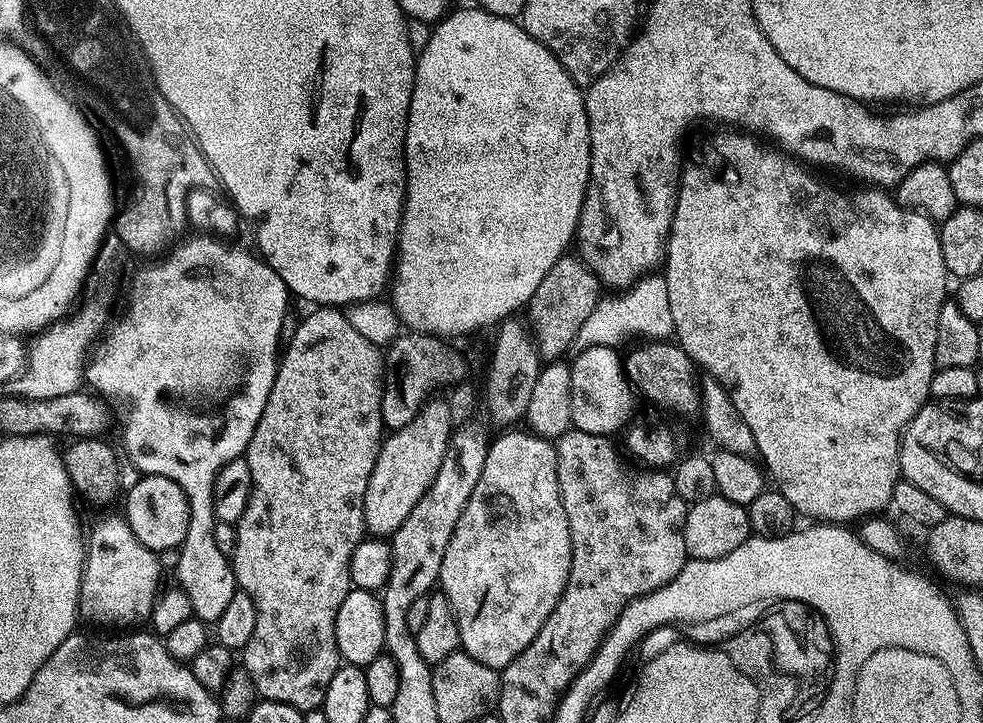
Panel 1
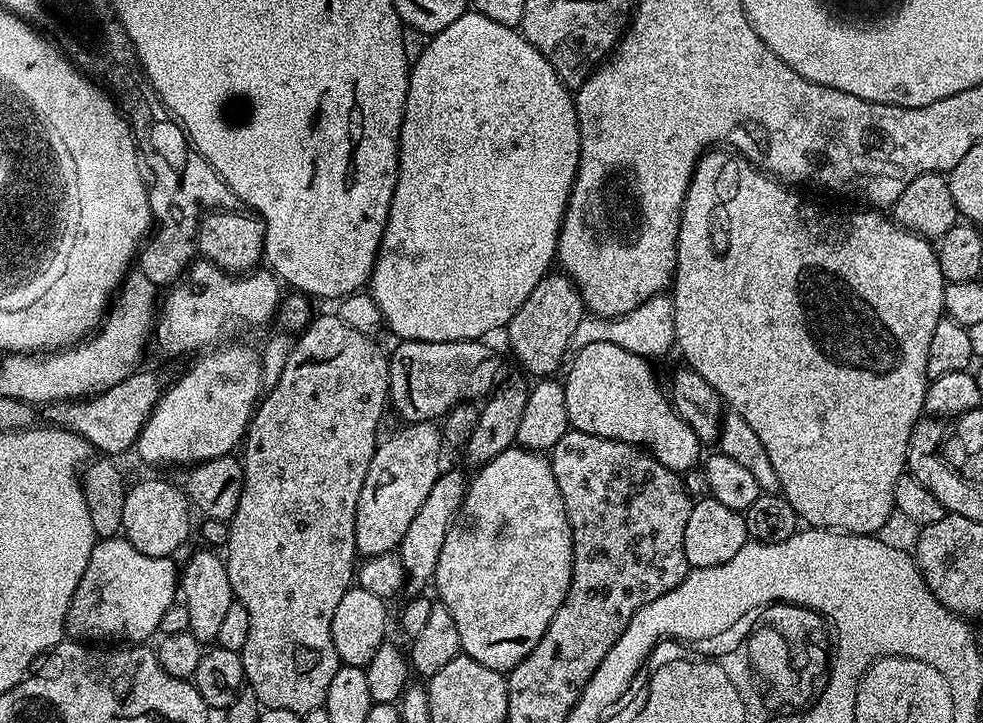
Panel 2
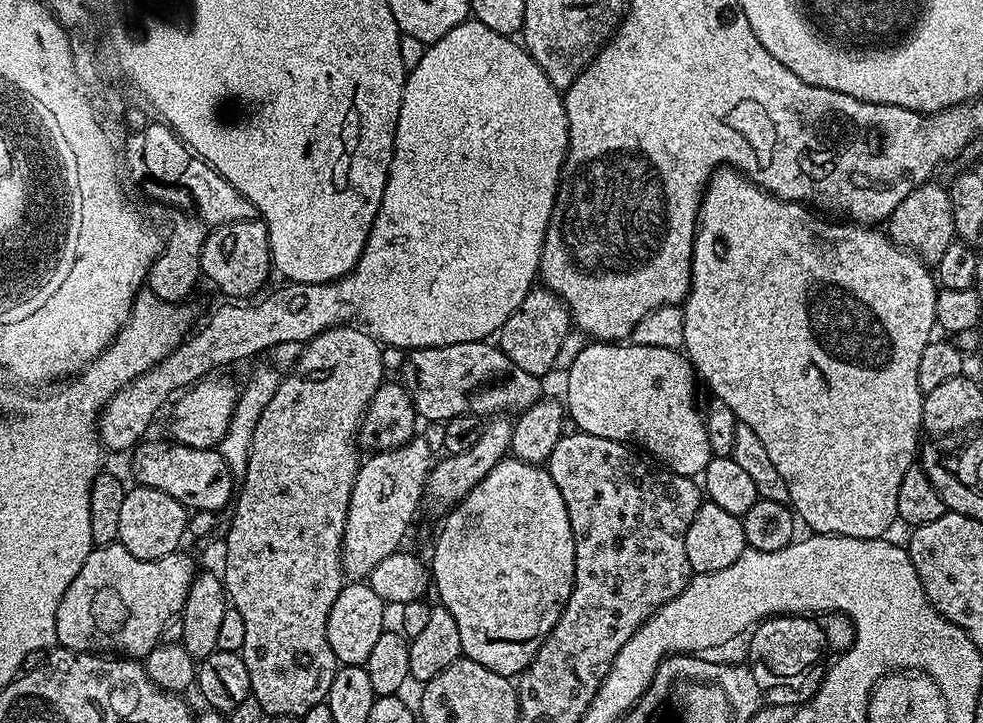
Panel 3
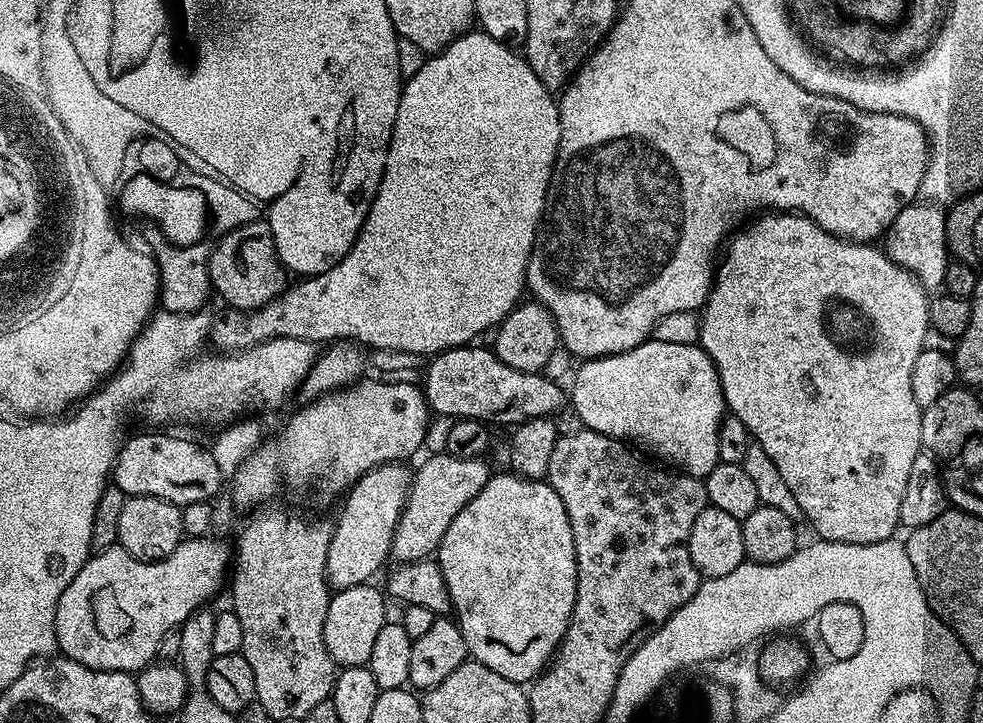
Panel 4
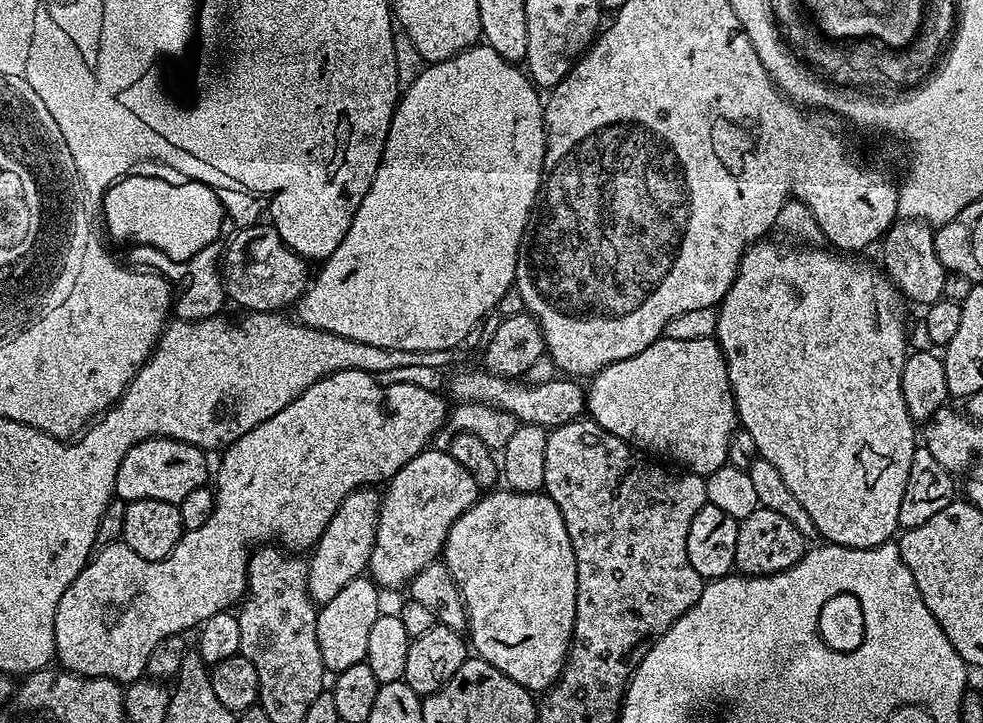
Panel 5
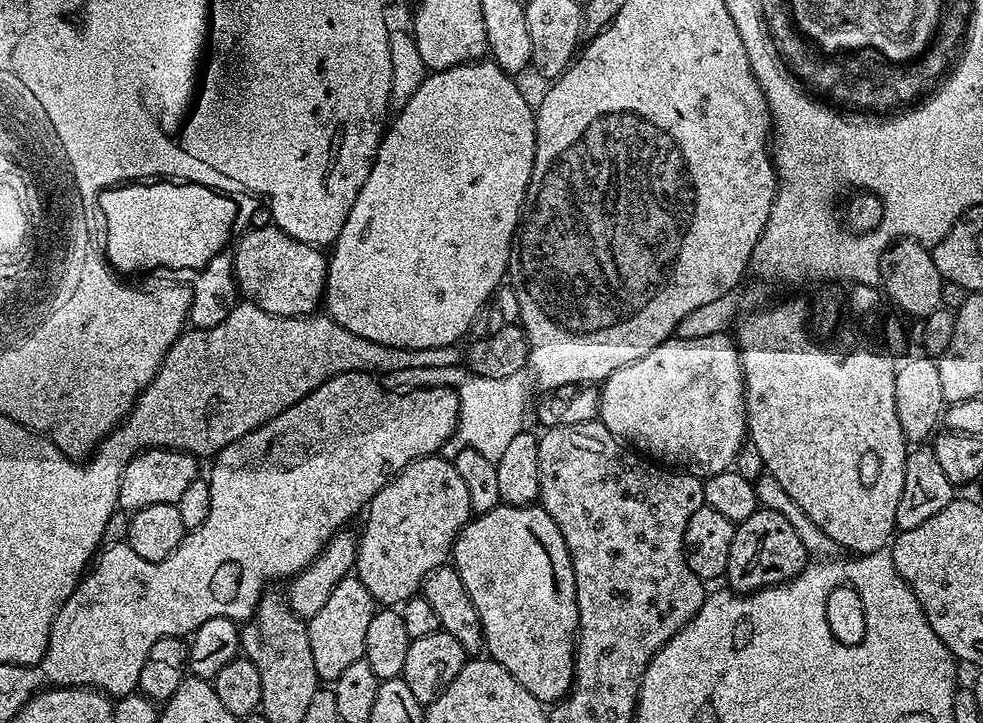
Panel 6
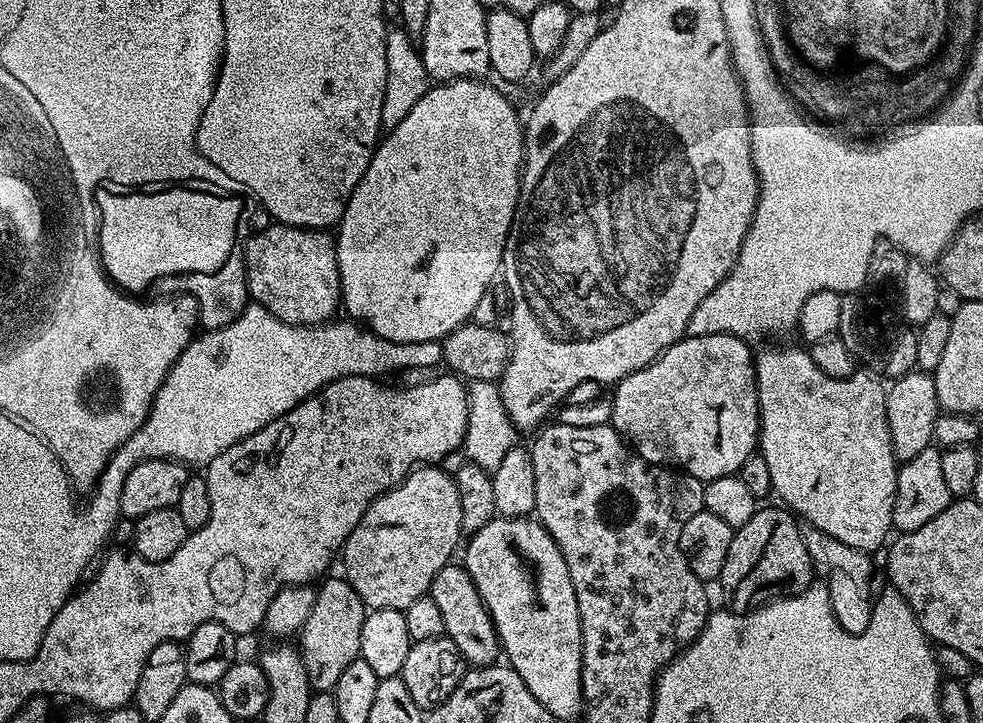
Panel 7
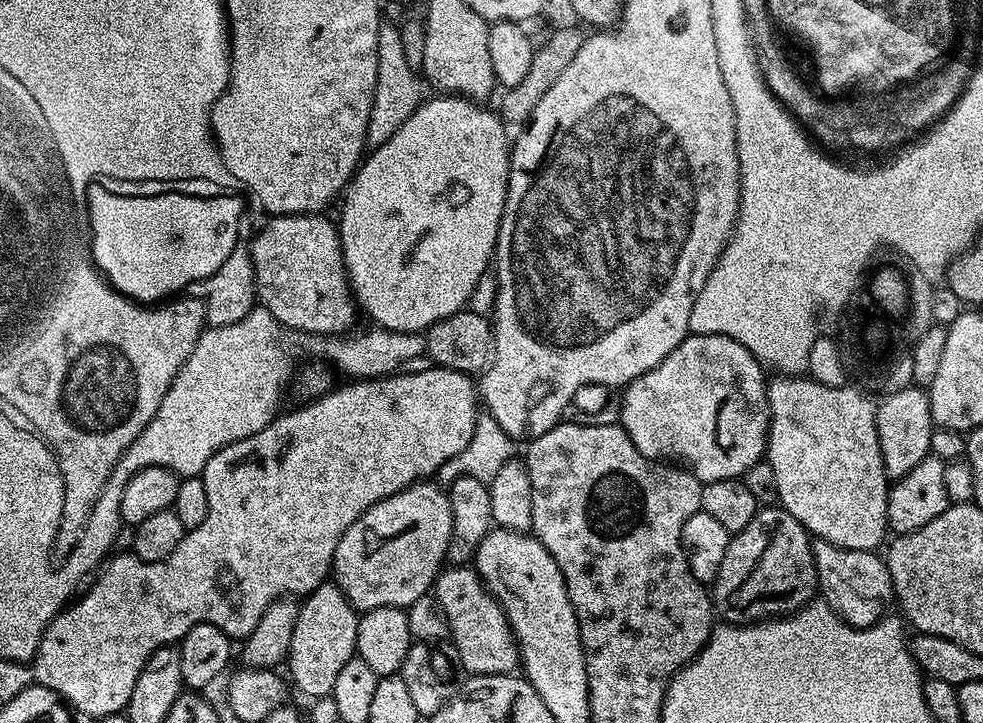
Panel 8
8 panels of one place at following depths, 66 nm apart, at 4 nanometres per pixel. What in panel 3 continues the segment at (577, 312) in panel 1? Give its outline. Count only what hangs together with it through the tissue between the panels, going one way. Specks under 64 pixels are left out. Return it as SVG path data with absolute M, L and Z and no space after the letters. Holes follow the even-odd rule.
M536 286L526 294L520 309L514 314L510 314L510 318L506 318L506 322L500 327L498 347L504 351L506 358L510 358L510 362L514 362L514 366L518 366L527 376L544 378L547 377L547 372L555 366L556 359L559 358L560 351L564 348L564 339L568 336L568 328L570 329L570 317L563 300L554 295L550 289Z

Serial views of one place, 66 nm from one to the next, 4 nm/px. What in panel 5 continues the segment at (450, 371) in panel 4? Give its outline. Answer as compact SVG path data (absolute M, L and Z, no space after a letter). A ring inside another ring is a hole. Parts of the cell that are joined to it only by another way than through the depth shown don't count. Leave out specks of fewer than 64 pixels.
M480 366L477 368L466 367L452 372L454 373L452 376L453 397L451 396L453 401L462 404L485 403L503 412L511 413L521 424L540 424L549 430L570 423L585 411L586 392L583 387L579 388L576 385L579 383L575 379L555 378L543 381L541 384L526 384L507 376L496 376Z

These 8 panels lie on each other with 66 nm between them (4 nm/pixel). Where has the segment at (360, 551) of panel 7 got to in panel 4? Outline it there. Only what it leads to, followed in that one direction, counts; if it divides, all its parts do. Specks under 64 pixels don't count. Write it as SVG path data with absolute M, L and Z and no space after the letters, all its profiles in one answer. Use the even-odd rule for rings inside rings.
M443 454L429 455L427 459L428 461L420 469L415 469L412 482L408 486L404 512L400 515L400 521L394 530L390 556L393 561L402 564L409 564L412 560L427 560L439 549L446 529L450 526L450 522L454 522L458 510L462 510L462 506L466 506L466 502L470 502L470 498L474 498L478 490L482 490L482 486L486 486L490 475L487 459L484 458L463 460L457 456Z

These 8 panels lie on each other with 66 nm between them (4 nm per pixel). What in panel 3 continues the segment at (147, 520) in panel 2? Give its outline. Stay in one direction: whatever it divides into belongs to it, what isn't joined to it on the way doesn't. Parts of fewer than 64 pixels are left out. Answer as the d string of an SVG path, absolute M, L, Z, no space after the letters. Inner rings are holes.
M132 486L127 489L119 511L117 541L134 558L161 560L176 551L179 540L188 530L190 512L182 502L162 494L162 490Z

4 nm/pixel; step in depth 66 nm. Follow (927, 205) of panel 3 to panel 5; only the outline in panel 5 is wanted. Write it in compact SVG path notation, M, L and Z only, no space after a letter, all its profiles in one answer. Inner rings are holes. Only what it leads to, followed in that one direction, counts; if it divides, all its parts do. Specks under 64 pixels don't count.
M897 219L896 223L884 233L884 264L882 271L899 290L905 301L921 306L933 304L944 294L944 278L946 271L935 254L935 238L933 229L923 220Z

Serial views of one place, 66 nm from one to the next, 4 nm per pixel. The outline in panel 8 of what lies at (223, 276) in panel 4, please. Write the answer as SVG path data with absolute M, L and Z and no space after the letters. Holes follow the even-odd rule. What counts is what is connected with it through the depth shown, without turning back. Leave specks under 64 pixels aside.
M305 214L303 216L272 216L269 224L250 240L250 251L252 253L252 265L256 271L256 295L263 308L268 310L274 318L283 325L285 329L297 328L300 334L311 334L313 336L338 336L347 333L352 323L358 317L358 305L352 294L352 285L348 282L348 271L344 269L344 255L340 249L340 234L335 223L327 220L324 214Z

